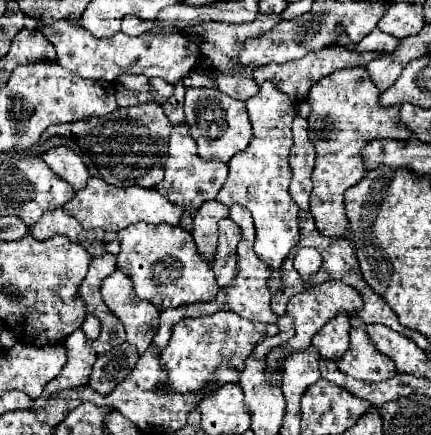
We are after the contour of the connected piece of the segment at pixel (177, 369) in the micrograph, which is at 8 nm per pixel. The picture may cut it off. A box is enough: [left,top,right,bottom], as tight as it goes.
[162,312,278,392]

